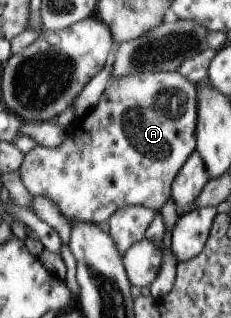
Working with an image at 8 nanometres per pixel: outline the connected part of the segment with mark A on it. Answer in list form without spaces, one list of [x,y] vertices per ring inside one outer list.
[[[136,71],[113,78],[99,96],[97,104],[65,128],[65,138],[59,146],[36,145],[24,155],[18,169],[21,184],[29,195],[51,200],[65,216],[67,224],[91,222],[99,226],[123,206],[139,206],[159,211],[170,198],[173,178],[195,151],[197,96],[194,84],[176,71]]]

